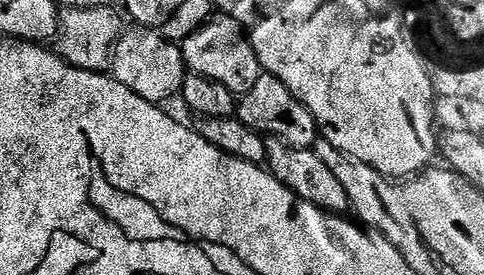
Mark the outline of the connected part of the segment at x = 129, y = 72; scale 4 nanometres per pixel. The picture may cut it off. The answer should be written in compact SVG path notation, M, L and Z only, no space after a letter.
M137 25L123 30L114 47L112 56L112 74L119 79L136 97L144 97L144 101L166 105L170 98L177 96L186 80L186 63L182 60L182 48L175 40L166 39L160 33L150 31Z

